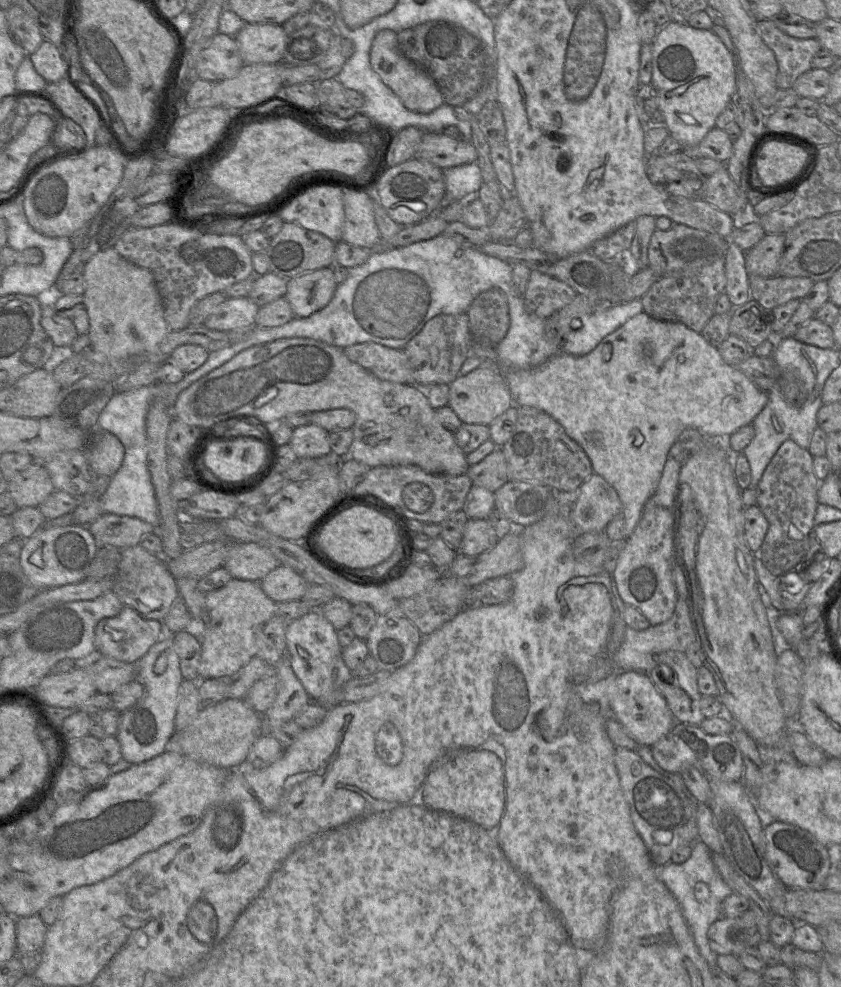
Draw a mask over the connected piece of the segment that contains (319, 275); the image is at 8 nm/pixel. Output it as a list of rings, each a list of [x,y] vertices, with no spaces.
[[[326,267],[290,278],[285,298],[295,317],[305,318],[323,309],[331,301],[337,287],[333,267]]]

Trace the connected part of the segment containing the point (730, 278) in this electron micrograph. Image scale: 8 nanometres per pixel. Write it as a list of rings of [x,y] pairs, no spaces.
[[[730,242],[725,255],[725,293],[734,307],[746,304],[750,299],[750,284],[745,264],[745,252]]]

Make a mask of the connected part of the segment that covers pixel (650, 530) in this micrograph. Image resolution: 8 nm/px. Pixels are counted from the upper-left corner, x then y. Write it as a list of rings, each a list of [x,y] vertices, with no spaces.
[[[661,506],[644,508],[637,526],[624,540],[612,573],[623,602],[636,607],[652,626],[662,624],[672,617],[678,599],[672,579],[672,567],[676,559],[674,519],[673,509]]]

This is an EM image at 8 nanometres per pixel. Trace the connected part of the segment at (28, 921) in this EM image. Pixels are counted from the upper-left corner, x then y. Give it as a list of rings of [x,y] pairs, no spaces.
[[[39,915],[16,919],[17,955],[40,953],[48,926]]]

